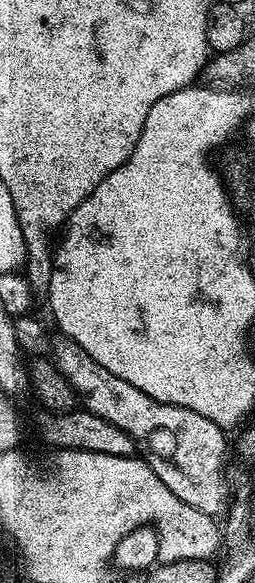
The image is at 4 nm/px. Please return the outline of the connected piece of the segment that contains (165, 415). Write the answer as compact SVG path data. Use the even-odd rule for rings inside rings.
M59 337L58 340L56 338L53 340L52 362L68 381L68 385L74 390L77 402L85 410L96 413L96 417L104 417L104 421L116 425L116 429L124 429L124 433L128 433L128 437L132 437L141 450L143 447L147 451L144 458L156 473L156 477L160 477L160 481L164 481L164 485L168 485L168 489L172 489L172 493L176 493L176 497L180 497L184 505L192 505L192 509L200 509L200 513L215 517L221 516L227 510L226 475L222 472L226 467L227 432L223 428L208 421L208 417L200 417L200 413L192 409L184 409L180 405L168 405L156 401L156 397L148 397L148 393L136 389L136 385L128 385L124 377L116 377L116 373L108 373L108 369L100 365L100 361L93 359L82 346L71 339Z

